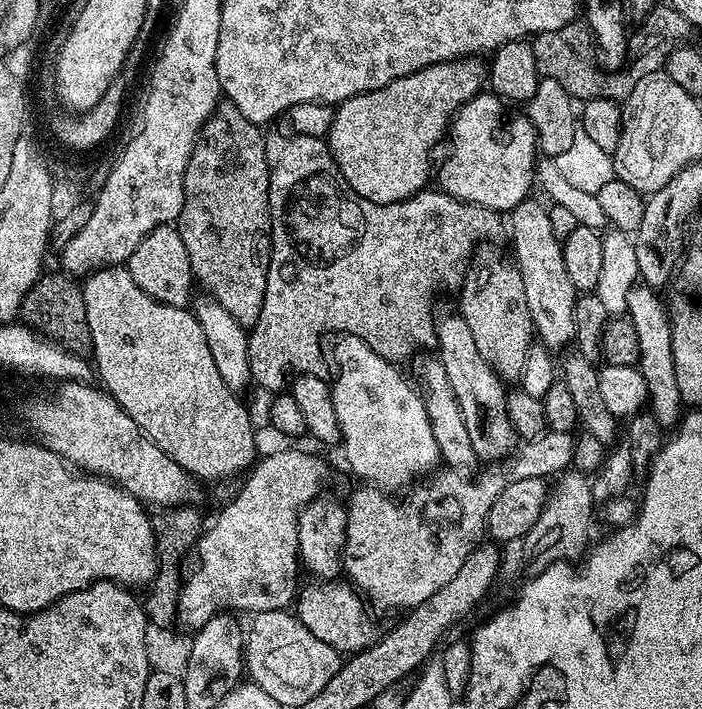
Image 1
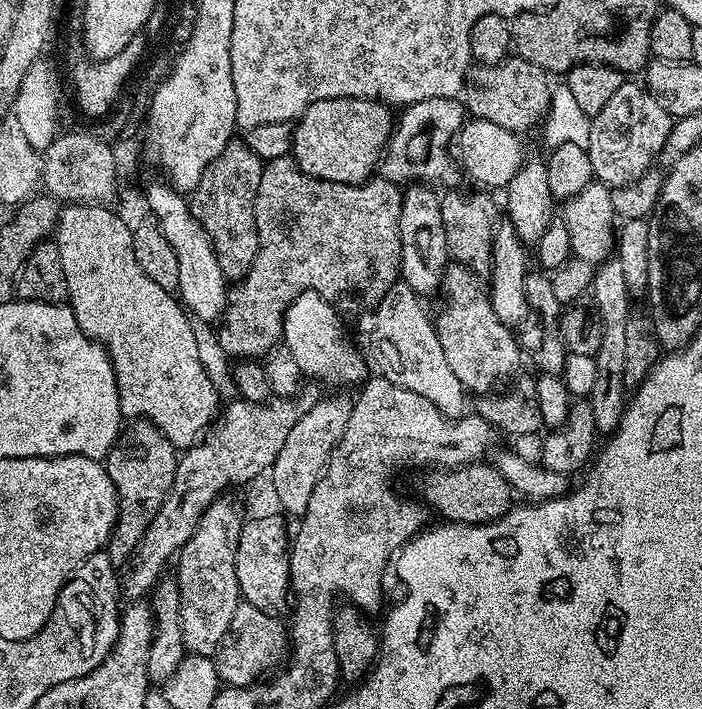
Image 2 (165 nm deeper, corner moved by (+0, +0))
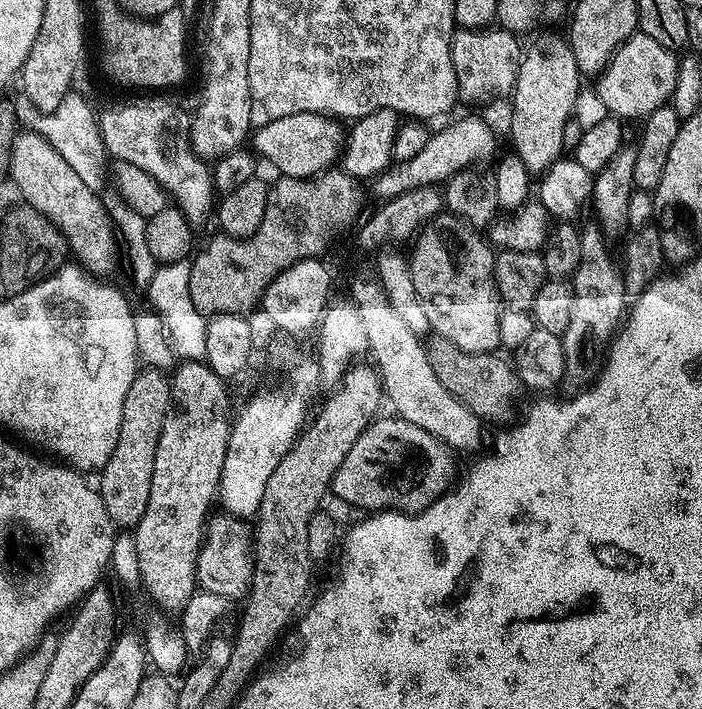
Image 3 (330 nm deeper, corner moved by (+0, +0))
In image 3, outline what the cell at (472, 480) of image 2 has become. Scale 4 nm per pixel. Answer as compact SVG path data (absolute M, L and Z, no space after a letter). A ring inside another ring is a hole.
M395 414L381 415L358 434L350 454L332 476L331 495L364 510L415 514L426 510L457 483L457 457L451 448L421 426Z

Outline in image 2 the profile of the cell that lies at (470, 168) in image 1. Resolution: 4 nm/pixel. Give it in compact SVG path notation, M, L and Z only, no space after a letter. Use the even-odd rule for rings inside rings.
M447 96L446 98L426 98L422 102L414 102L413 104L407 105L407 107L405 107L403 111L401 112L404 112L404 113L402 113L401 116L399 113L398 127L395 129L395 131L393 131L392 138L391 140L388 141L388 147L385 148L382 153L382 159L378 165L379 175L383 177L383 179L388 180L394 185L399 185L401 183L400 180L404 180L403 182L423 182L425 185L429 185L429 186L432 186L432 185L439 186L438 184L448 184L444 186L455 185L452 183L454 183L456 180L456 172L458 176L458 165L454 159L454 152L452 147L453 147L456 135L460 133L461 128L463 128L466 123L466 109L463 103L461 103L459 99L453 98L451 96Z

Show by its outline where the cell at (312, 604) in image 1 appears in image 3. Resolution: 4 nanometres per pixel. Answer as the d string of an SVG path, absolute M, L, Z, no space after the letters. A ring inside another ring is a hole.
M213 515L207 521L200 553L196 559L196 582L205 592L222 594L229 602L240 602L247 596L248 588L252 585L254 532L247 519L219 515Z

